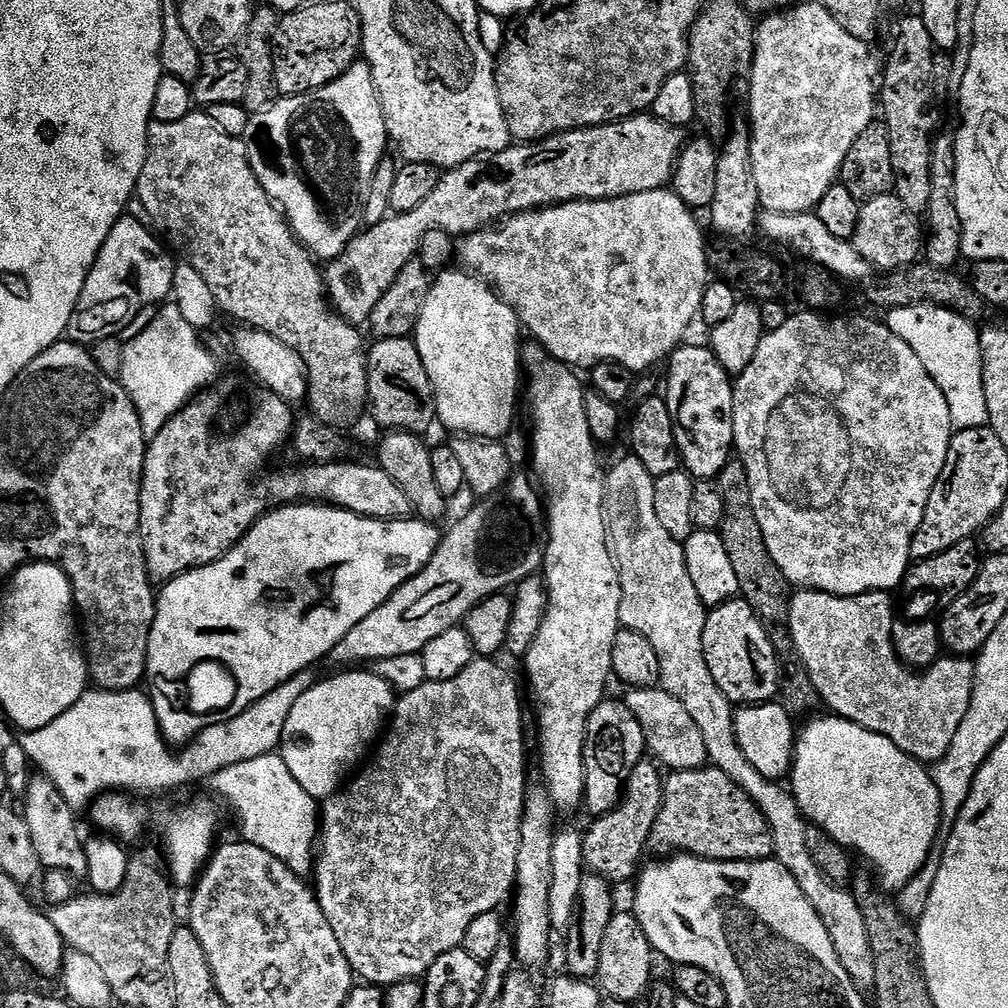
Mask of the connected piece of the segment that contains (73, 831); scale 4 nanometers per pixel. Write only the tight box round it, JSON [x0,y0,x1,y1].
[22,774,87,878]

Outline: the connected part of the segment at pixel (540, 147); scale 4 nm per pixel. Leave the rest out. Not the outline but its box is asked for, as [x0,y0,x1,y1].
[323,114,686,326]

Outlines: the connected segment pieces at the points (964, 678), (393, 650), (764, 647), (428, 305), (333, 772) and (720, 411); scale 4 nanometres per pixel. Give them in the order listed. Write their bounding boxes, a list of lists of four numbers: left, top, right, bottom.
[[788,590,976,765],[330,474,542,666],[702,598,777,706],[414,270,522,442],[278,670,394,802],[663,343,732,482]]

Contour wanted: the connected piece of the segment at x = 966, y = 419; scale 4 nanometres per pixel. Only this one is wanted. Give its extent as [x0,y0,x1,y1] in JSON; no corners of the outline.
[886,304,988,430]

